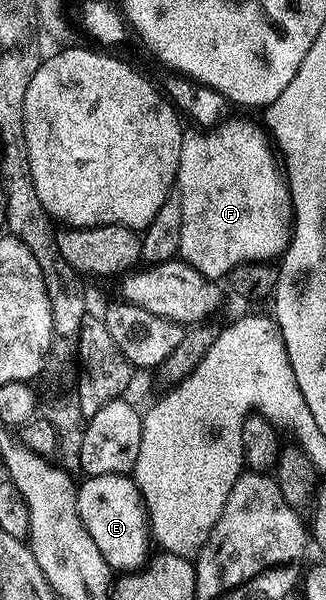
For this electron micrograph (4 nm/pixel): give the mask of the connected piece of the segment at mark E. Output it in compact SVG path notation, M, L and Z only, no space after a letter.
M125 473L96 475L95 477L86 477L83 482L78 485L78 514L88 531L88 535L92 535L96 547L100 547L100 555L104 555L104 559L114 571L133 571L142 568L143 565L147 564L148 554L152 549L152 538L146 504L142 501L133 476Z

